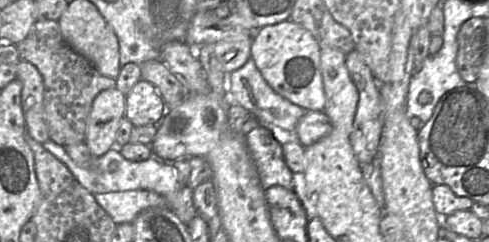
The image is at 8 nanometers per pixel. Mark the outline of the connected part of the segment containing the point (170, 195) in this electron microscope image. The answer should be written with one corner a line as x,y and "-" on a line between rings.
51,139
45,142
43,146
64,163
78,182
93,195
128,190
151,190
162,195
167,200
168,207
184,224
187,224
197,215
192,199
193,193
190,188
187,185
183,186
178,181
174,166
158,162
153,154
147,160
140,162
127,160
120,153
123,145
115,141
108,152
98,158
94,158
89,168
84,169
79,167
69,157
64,146
55,143

